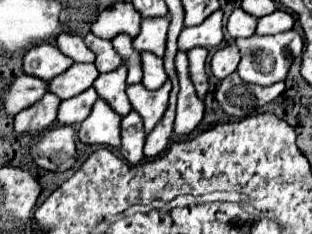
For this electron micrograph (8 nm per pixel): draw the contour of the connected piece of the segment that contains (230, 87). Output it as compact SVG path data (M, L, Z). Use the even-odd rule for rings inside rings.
M233 72L231 76L227 76L227 80L219 84L215 98L229 116L245 118L245 116L255 114L265 104L273 102L283 90L285 90L285 82L277 82L273 86L263 88L257 84L243 82L239 74Z

